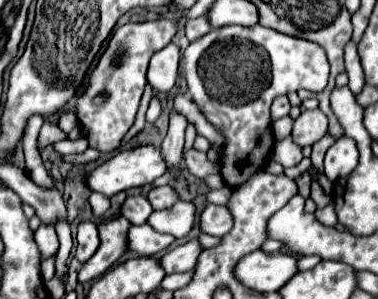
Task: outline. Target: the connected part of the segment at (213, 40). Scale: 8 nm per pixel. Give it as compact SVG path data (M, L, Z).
M228 25L212 29L188 45L184 59L184 77L188 81L192 99L206 119L226 137L220 163L222 177L230 187L240 187L246 183L246 179L260 171L270 157L274 145L270 119L272 99L298 89L310 89L318 93L328 85L330 79L328 57L318 43L276 33L262 25Z

